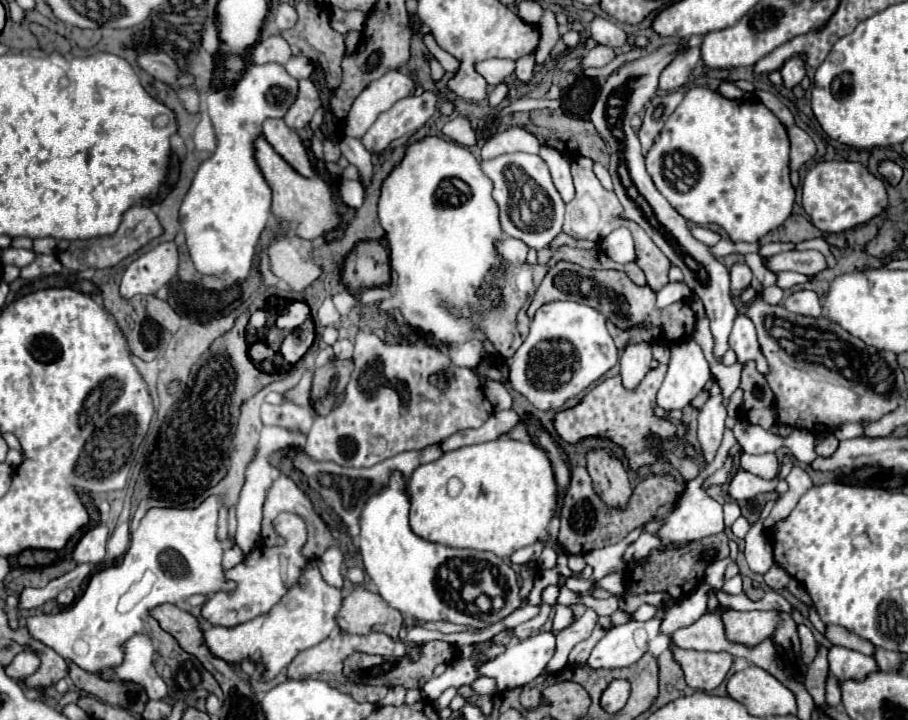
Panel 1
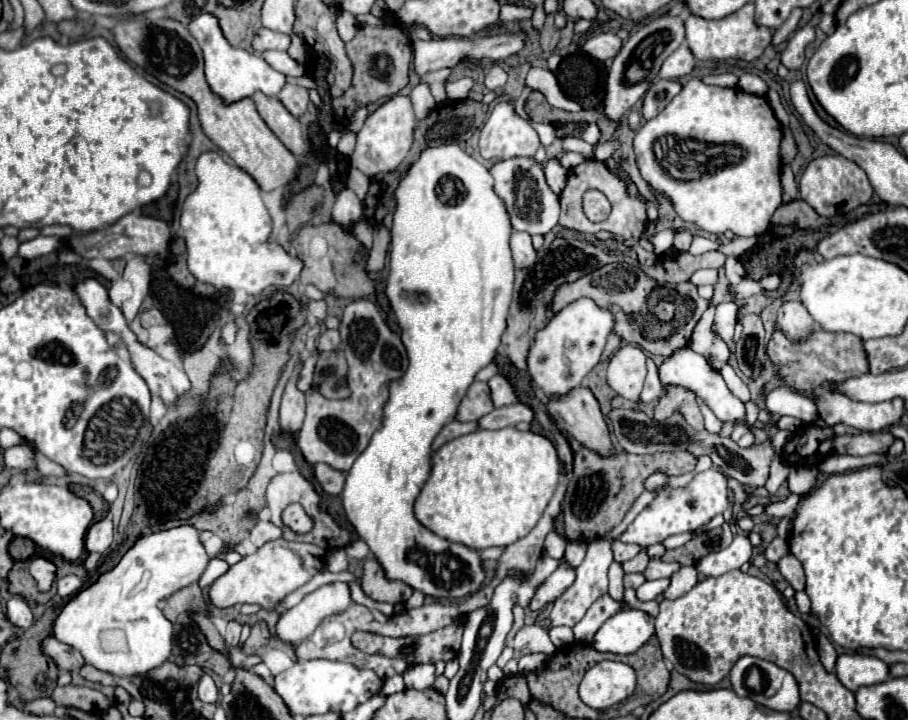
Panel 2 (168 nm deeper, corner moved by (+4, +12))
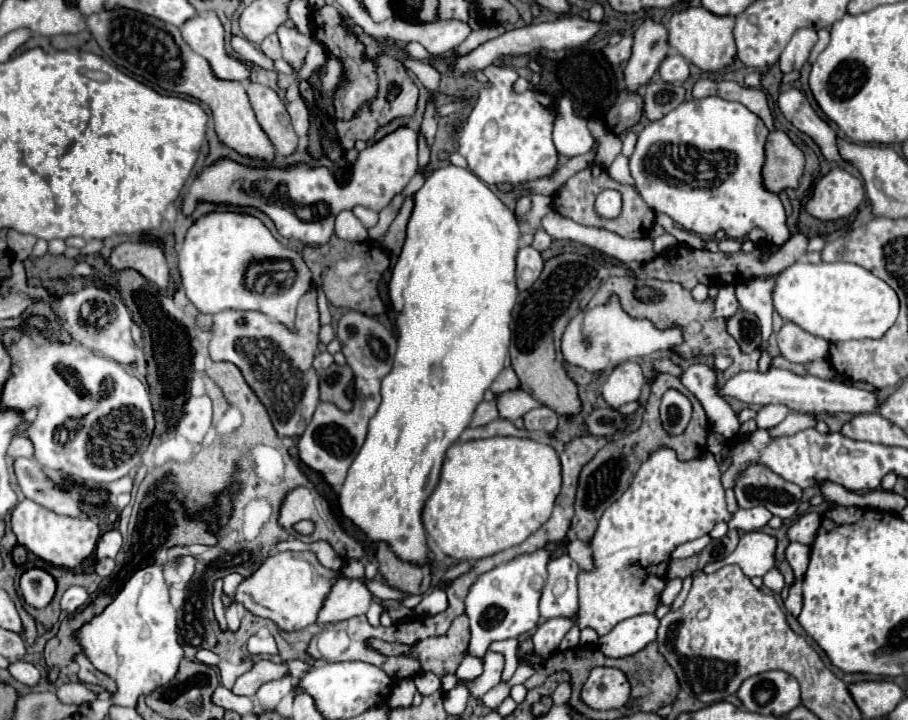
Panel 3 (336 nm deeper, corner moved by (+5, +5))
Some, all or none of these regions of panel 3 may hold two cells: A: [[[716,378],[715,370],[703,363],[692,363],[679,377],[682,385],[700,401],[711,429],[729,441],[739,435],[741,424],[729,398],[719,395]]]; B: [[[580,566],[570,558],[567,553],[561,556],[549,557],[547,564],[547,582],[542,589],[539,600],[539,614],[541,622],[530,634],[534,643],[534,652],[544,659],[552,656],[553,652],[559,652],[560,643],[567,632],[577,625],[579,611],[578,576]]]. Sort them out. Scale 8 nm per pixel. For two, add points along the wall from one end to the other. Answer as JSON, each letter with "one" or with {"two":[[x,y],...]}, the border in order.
{"A":"one","B":{"two":[[577,613],[559,616],[542,620]]}}

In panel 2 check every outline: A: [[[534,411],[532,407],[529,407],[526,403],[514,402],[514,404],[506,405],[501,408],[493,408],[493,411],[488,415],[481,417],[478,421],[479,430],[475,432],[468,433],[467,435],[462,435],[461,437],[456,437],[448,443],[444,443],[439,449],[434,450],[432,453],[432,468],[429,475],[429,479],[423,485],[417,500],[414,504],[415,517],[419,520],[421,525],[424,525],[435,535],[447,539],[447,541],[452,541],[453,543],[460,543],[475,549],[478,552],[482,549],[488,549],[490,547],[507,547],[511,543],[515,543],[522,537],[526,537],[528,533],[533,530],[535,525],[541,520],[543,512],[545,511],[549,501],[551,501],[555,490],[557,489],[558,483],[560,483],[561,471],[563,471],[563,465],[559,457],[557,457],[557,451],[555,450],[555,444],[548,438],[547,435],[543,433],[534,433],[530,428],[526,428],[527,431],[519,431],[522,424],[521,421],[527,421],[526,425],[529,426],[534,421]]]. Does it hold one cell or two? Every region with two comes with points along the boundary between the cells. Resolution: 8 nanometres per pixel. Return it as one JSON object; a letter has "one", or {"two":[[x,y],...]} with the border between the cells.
{"A":{"two":[[518,427],[499,428],[480,428]]}}

